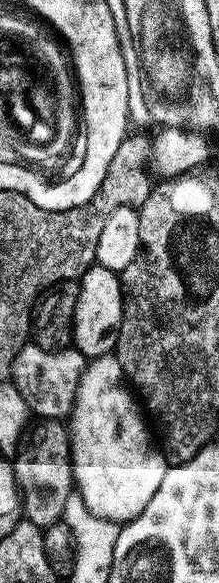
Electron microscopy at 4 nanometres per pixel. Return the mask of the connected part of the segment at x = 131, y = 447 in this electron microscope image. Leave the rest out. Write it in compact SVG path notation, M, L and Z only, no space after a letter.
M114 354L103 355L86 364L76 389L74 407L69 414L73 487L93 514L102 519L113 519L120 525L136 519L145 505L153 501L153 493L161 489L161 481L165 481L169 466L162 450L156 444L155 447L151 444L151 435L143 424L142 414L144 412L136 396L129 390L121 365Z

